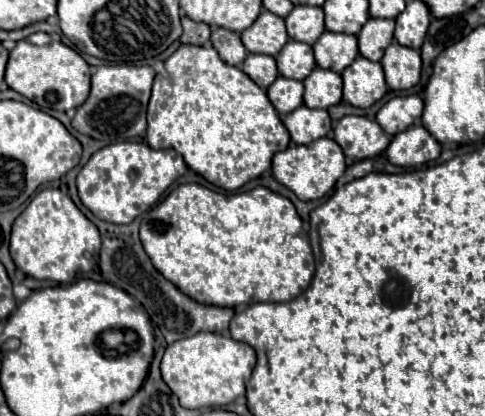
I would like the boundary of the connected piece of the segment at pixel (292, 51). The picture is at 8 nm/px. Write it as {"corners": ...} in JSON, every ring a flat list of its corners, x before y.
{"corners":[[296,40,286,42,286,46,276,56,276,62,278,62,278,72,284,78,294,78,294,80,304,80,316,68,312,46]]}

